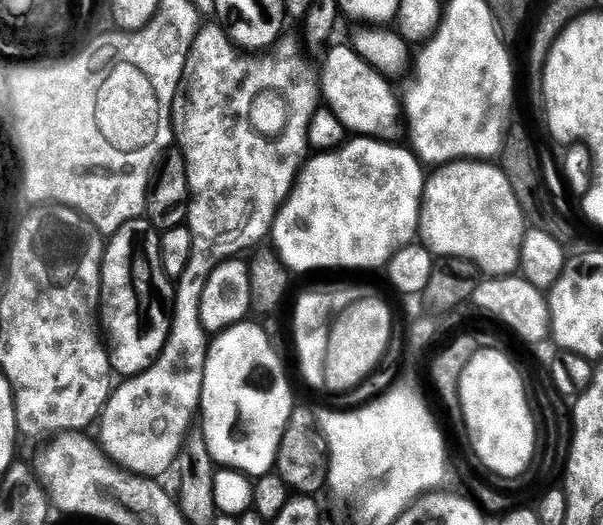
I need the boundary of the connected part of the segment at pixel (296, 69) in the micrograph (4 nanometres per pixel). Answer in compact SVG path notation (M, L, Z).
M201 29L200 35L197 36L192 45L192 54L188 58L188 69L186 71L186 98L188 94L188 107L184 110L184 131L179 131L178 144L184 148L184 162L186 173L188 175L187 191L190 195L188 203L188 217L186 225L189 232L192 233L193 246L192 258L189 260L188 267L182 272L180 278L175 283L176 288L176 307L172 310L172 334L166 340L166 348L162 348L162 352L158 356L158 360L150 368L146 368L146 372L142 372L133 378L123 379L113 389L108 402L104 406L104 412L98 419L98 443L101 450L106 453L108 458L119 466L121 470L127 471L129 474L137 474L144 478L163 479L163 474L168 469L172 470L176 465L176 458L179 456L183 448L185 437L193 427L194 419L197 417L200 407L200 397L202 396L202 380L204 379L204 369L206 368L206 356L208 355L208 347L210 345L210 335L204 329L202 324L202 288L206 284L206 280L210 276L210 272L218 264L222 264L228 258L235 258L243 255L243 250L251 251L253 248L259 247L260 242L269 237L272 232L272 225L276 219L276 213L282 208L282 204L290 196L292 186L296 183L296 179L300 177L300 169L304 167L304 163L310 154L308 144L308 129L310 128L310 120L316 114L318 103L322 98L322 91L318 85L314 74L304 67L303 62L296 54L280 54L277 58L264 58L268 56L253 56L248 52L241 52L234 48L234 43L223 29L208 30Z

